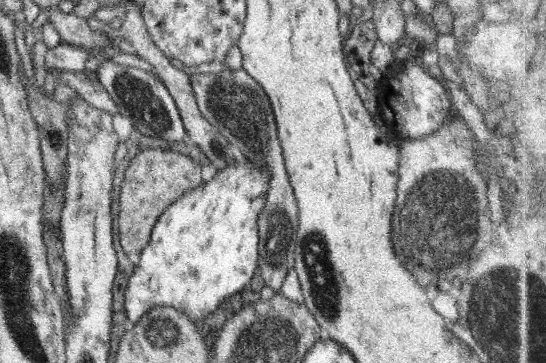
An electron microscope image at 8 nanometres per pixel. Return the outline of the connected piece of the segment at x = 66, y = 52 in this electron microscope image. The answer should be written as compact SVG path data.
M60 42L59 45L46 50L44 64L48 71L83 72L84 62L88 60L91 50L78 45Z

